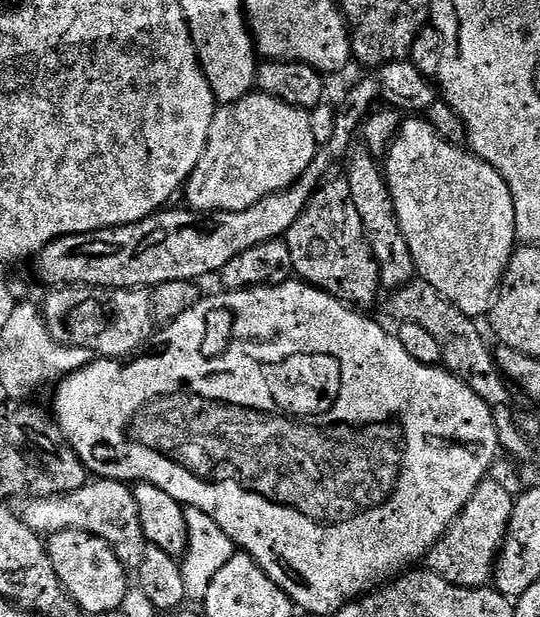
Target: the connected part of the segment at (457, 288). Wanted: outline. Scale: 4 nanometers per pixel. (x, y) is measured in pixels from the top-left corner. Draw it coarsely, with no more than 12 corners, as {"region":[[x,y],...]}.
{"region":[[404,119],[385,157],[422,283],[490,309],[517,247],[506,182]]}

